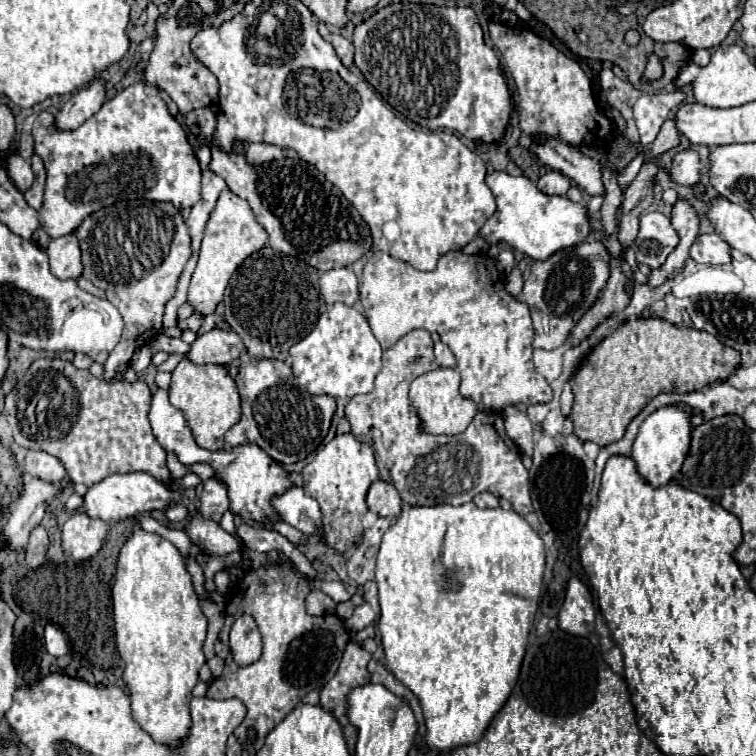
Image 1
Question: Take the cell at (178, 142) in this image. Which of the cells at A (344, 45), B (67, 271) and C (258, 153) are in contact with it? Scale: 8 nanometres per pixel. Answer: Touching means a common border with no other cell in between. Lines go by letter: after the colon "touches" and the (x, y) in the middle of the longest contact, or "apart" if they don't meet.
A: apart
B: touches (62, 235)
C: apart

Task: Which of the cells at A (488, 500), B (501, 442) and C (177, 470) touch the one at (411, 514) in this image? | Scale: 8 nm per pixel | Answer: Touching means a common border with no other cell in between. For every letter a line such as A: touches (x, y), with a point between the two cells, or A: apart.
A: touches (483, 508)
B: touches (437, 504)
C: apart

